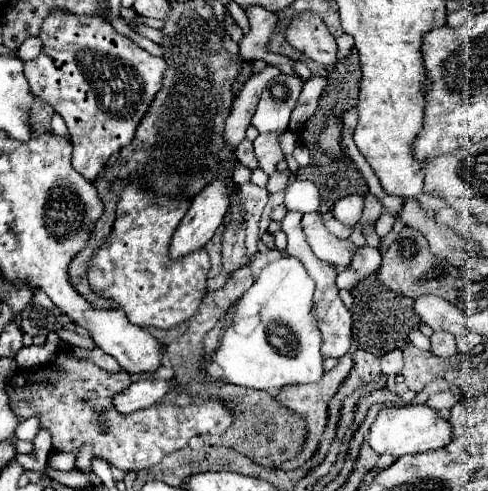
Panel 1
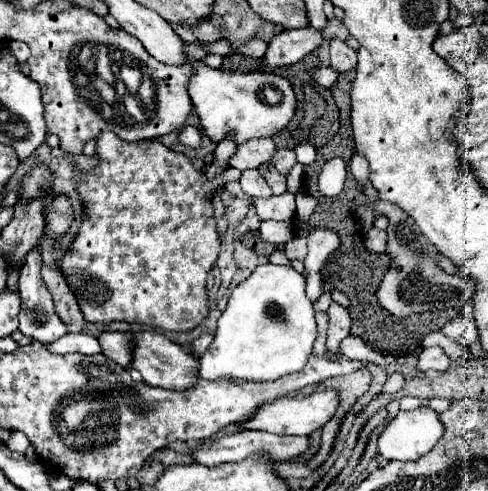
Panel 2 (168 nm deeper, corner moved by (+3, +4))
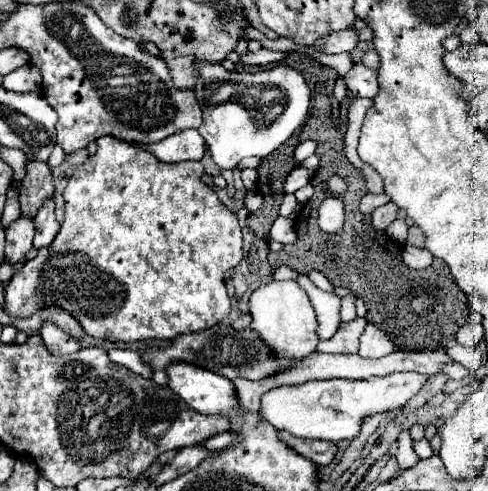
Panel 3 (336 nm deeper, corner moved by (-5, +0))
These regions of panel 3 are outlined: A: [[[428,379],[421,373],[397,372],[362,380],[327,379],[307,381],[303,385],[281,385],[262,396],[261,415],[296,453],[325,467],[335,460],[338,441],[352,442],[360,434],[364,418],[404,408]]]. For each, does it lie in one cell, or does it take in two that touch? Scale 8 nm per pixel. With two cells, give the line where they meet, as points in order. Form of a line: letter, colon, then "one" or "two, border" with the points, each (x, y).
A: two, border (279, 432), (284, 430), (303, 438), (321, 438), (332, 440), (336, 443)

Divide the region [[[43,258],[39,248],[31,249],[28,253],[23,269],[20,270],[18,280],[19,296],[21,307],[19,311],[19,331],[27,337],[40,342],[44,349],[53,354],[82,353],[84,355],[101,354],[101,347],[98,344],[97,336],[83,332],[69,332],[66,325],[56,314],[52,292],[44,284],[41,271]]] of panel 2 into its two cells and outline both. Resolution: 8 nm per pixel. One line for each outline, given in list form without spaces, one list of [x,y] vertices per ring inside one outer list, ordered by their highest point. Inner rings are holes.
[[[39,248],[31,249],[23,269],[20,270],[18,294],[21,300],[21,307],[17,318],[19,320],[19,331],[41,344],[55,341],[55,339],[62,337],[65,333],[69,333],[66,325],[56,314],[52,292],[44,284],[43,277],[41,276],[42,267],[43,258],[41,251],[39,251]]]
[[[83,332],[65,333],[55,341],[42,343],[44,349],[53,354],[82,353],[84,355],[101,354],[101,347],[98,344],[97,336]]]

